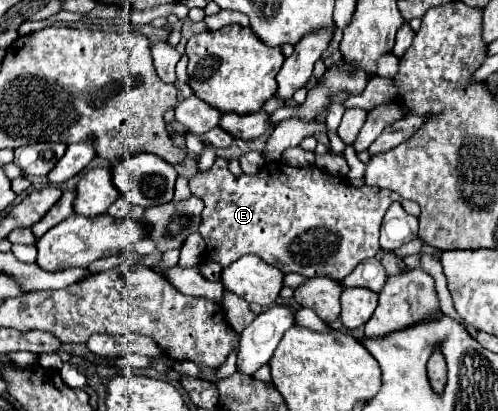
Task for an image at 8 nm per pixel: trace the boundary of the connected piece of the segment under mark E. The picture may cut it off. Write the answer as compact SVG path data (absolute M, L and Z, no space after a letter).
M216 158L216 162L212 164L208 172L198 172L196 176L190 178L188 184L190 184L190 192L202 198L204 202L202 226L198 228L198 234L206 242L206 254L210 260L218 262L222 268L230 266L234 260L242 258L244 254L256 254L266 264L276 266L284 274L296 272L306 278L326 276L326 278L340 282L362 260L374 258L380 254L378 230L392 202L400 202L408 214L420 216L420 206L412 200L404 200L396 192L390 192L378 186L352 188L340 182L338 176L324 172L318 166L292 168L292 166L286 166L284 162L270 162L252 176L242 174L236 178L228 170L228 160Z

